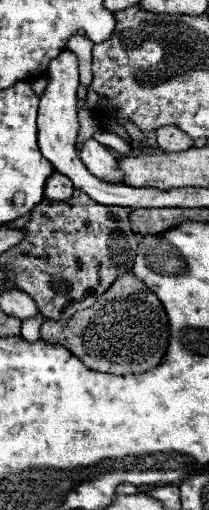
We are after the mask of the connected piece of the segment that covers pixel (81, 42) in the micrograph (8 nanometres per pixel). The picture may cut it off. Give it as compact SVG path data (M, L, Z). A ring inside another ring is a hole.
M73 34L67 42L67 50L71 50L77 60L79 60L79 74L81 74L81 84L89 88L91 84L91 50L93 50L93 42L83 36L83 34Z

